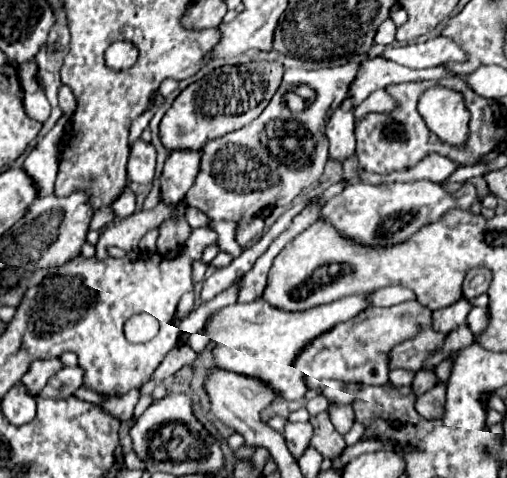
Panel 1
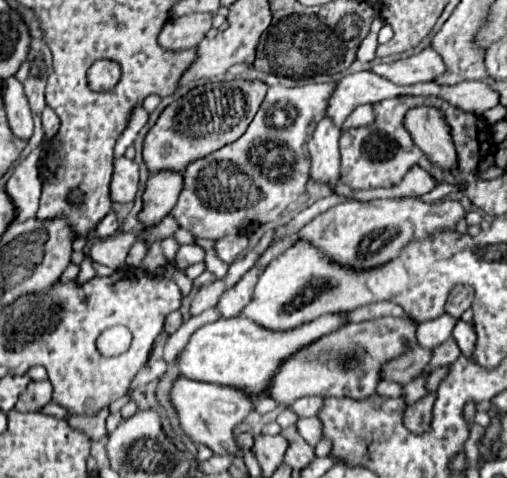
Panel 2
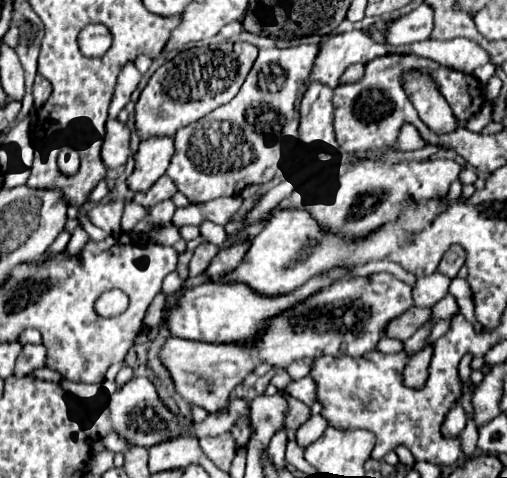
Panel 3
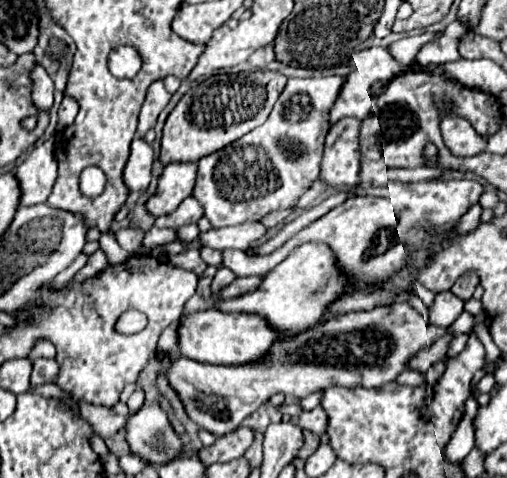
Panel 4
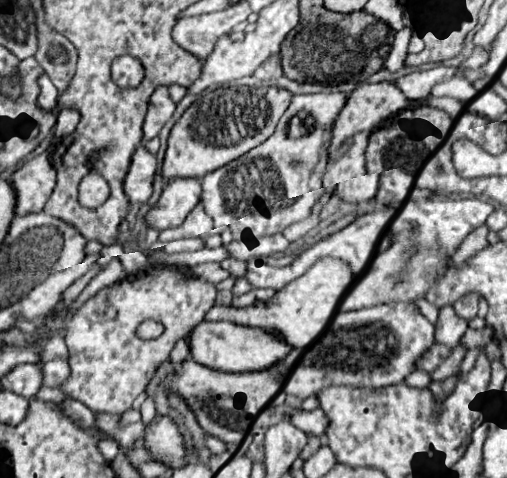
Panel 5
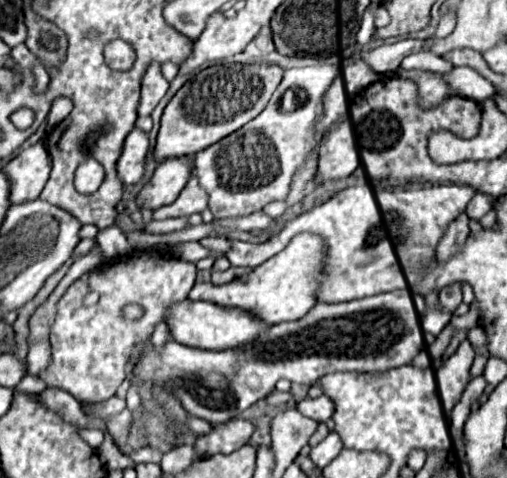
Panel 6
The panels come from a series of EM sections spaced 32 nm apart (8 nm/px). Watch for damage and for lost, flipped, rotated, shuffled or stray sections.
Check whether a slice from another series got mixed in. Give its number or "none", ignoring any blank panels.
none

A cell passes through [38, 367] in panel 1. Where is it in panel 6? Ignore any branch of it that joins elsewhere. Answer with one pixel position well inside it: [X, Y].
[4, 371]

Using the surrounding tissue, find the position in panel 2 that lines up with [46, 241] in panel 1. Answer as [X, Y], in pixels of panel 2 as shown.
[31, 260]

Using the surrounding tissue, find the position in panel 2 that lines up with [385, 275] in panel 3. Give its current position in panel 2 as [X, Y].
[390, 316]

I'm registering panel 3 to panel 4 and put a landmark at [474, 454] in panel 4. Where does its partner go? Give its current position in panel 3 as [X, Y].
[467, 433]

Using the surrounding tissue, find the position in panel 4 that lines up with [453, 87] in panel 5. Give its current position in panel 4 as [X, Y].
[440, 51]

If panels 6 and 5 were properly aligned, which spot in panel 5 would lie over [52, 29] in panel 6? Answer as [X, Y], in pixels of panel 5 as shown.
[62, 42]

